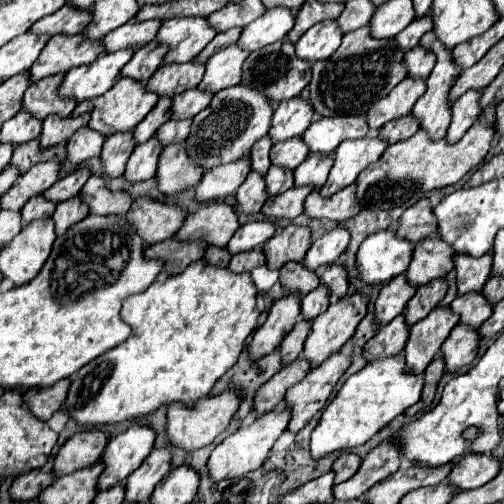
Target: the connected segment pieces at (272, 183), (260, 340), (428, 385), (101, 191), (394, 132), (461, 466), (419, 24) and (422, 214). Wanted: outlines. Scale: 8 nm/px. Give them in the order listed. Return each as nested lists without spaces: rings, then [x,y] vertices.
[[[271,166],[267,176],[265,176],[265,182],[267,182],[267,194],[277,196],[293,186],[293,172],[283,170],[279,166]]]
[[[285,296],[273,304],[269,316],[263,326],[259,326],[253,334],[253,340],[247,344],[249,358],[257,362],[265,354],[273,352],[281,340],[295,326],[299,316],[299,296]]]
[[[437,354],[433,358],[433,362],[425,368],[423,372],[423,378],[425,378],[425,386],[423,386],[423,392],[421,392],[421,398],[419,398],[419,404],[413,404],[411,408],[407,408],[405,416],[413,418],[415,414],[419,414],[421,410],[427,410],[429,404],[433,402],[433,396],[435,396],[435,390],[437,390],[437,384],[443,376],[443,358]]]
[[[91,176],[81,188],[79,198],[89,206],[89,214],[97,216],[111,216],[111,214],[125,216],[133,202],[127,192],[117,192],[117,194],[109,192],[101,176]]]
[[[409,114],[409,116],[403,116],[403,120],[393,120],[385,124],[379,130],[379,138],[385,140],[387,144],[397,144],[401,140],[411,138],[417,130],[419,130],[419,124],[415,124],[415,120],[411,120],[411,114]]]
[[[469,452],[455,462],[449,480],[459,490],[471,490],[493,480],[499,474],[499,468],[501,468],[501,460],[497,456]]]
[[[429,14],[423,20],[413,20],[403,32],[399,32],[395,36],[395,42],[397,42],[399,50],[401,52],[407,52],[413,46],[417,46],[419,36],[423,36],[423,32],[427,32],[427,30],[431,30],[431,16]]]
[[[421,198],[417,204],[407,208],[399,220],[397,238],[403,238],[411,244],[431,236],[435,232],[435,216],[431,216],[431,202],[429,198]]]

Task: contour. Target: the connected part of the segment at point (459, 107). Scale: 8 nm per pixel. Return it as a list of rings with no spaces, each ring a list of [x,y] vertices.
[[[469,90],[467,94],[463,94],[455,104],[453,104],[453,114],[451,114],[451,124],[449,124],[449,130],[447,130],[447,136],[445,140],[449,144],[457,142],[475,122],[477,122],[477,116],[481,114],[481,108],[477,104],[481,92],[475,92],[475,90]]]

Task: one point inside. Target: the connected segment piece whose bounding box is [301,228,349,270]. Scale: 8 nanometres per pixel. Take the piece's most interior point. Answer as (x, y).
(325, 250)

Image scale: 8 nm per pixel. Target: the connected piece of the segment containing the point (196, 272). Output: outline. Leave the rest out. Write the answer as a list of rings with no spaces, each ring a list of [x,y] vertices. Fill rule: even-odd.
[[[203,260],[193,262],[185,272],[169,276],[163,282],[153,282],[145,292],[127,298],[121,308],[121,318],[133,328],[131,336],[119,344],[119,348],[105,352],[99,360],[91,360],[87,368],[75,372],[65,400],[67,416],[81,426],[99,426],[151,414],[169,402],[181,402],[185,408],[191,408],[199,398],[207,396],[213,384],[237,362],[245,338],[257,328],[259,314],[255,310],[255,298],[257,290],[251,274],[235,274],[229,268],[215,268]]]

